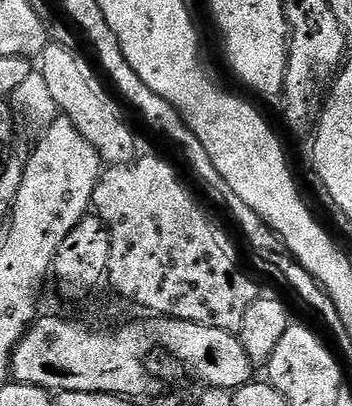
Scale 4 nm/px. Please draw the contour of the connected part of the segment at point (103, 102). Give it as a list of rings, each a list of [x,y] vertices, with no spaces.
[[[51,41],[48,42],[46,49],[39,56],[39,62],[41,62],[39,73],[45,77],[45,85],[48,86],[49,93],[52,94],[56,108],[62,113],[64,118],[71,120],[74,128],[93,145],[104,164],[119,166],[131,163],[137,155],[137,150],[135,151],[135,137],[132,131],[125,122],[119,119],[114,101],[109,98],[108,93],[97,81],[92,69],[70,51],[71,49],[68,46]]]

